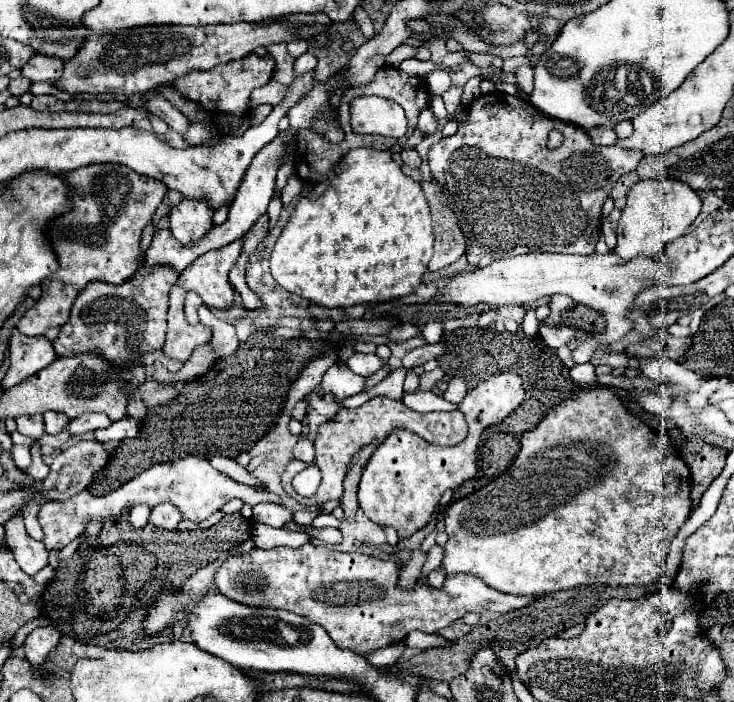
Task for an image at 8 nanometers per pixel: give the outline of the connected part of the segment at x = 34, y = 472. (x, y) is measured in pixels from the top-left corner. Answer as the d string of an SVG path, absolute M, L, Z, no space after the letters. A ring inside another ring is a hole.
M33 444L30 448L32 455L31 468L27 470L27 474L33 478L33 480L45 480L49 476L49 466L43 462L43 458L40 455L40 446Z

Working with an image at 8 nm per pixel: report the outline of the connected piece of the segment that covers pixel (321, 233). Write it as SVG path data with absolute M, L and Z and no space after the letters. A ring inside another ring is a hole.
M359 148L349 152L341 164L337 168L331 170L329 178L319 184L309 196L301 198L301 202L295 206L289 224L285 226L285 230L281 232L273 252L271 252L271 274L277 280L279 286L283 286L285 290L289 290L291 294L297 294L313 304L325 306L325 308L349 308L355 304L375 304L375 302L389 302L395 298L405 298L409 294L413 294L419 284L423 274L427 272L427 264L433 256L433 224L431 224L431 214L429 214L429 206L427 200L423 196L421 184L415 182L413 178L405 176L399 168L399 164L395 164L395 160L391 158L391 154L387 154L385 150L375 150L375 148Z

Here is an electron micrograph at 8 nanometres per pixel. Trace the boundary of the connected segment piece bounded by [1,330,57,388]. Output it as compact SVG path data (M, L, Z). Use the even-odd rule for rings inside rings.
M15 330L11 336L9 352L11 352L11 356L9 356L11 366L1 382L1 388L9 388L13 384L19 384L25 378L33 376L35 372L47 368L49 364L53 364L57 360L51 340L47 340L45 336L27 338L19 330Z

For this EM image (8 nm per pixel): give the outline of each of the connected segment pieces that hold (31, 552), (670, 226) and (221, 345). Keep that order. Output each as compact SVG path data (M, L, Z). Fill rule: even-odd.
M13 514L3 524L3 528L5 528L5 544L13 550L19 568L33 578L43 566L47 566L47 552L43 542L37 542L27 534L21 514Z
M641 180L629 194L617 226L617 246L615 254L623 260L633 260L637 256L653 258L665 262L665 246L681 238L687 228L695 222L701 212L701 198L685 182L679 180Z
M238 293L235 294L233 306L226 312L230 313L230 316L225 316L225 319L217 318L204 304L198 308L200 322L213 330L211 348L213 348L215 358L227 358L237 350L239 340L235 336L233 322L246 311Z

